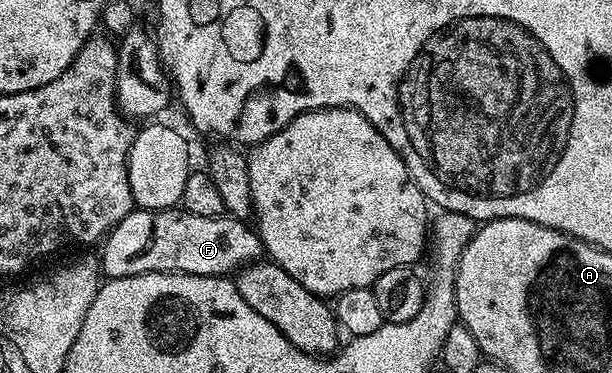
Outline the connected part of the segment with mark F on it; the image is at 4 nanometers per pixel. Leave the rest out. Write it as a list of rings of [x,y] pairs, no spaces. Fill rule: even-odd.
[[[134,209],[108,232],[103,247],[102,271],[108,279],[145,275],[151,271],[228,277],[265,254],[264,242],[245,220],[198,217],[183,209]]]

